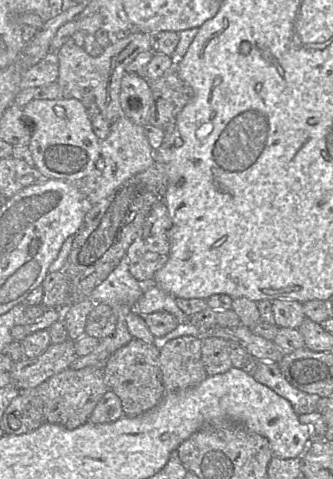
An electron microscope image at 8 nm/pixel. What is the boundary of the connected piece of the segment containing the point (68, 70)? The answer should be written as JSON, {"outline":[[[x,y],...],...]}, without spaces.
{"outline":[[[133,31],[121,40],[115,40],[98,57],[90,56],[83,47],[77,46],[73,39],[66,41],[57,51],[59,59],[59,84],[63,98],[76,98],[82,103],[95,103],[110,124],[122,115],[119,94],[121,80],[126,74],[126,67],[138,54],[150,51],[150,34]]]}

